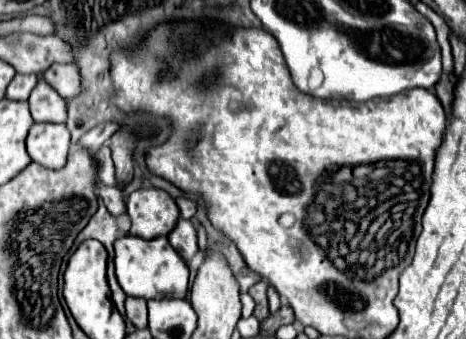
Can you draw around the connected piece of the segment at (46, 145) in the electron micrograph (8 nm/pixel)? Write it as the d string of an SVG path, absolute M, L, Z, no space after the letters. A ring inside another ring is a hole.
M33 124L27 136L27 152L33 162L59 170L67 162L69 130L65 124Z

